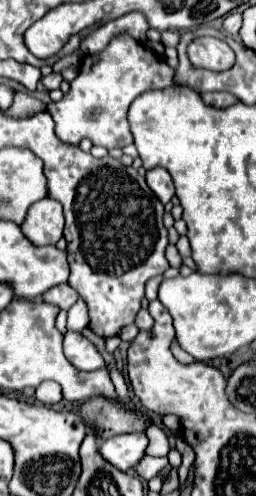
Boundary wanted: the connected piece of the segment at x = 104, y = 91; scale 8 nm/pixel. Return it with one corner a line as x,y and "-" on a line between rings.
118,34
98,54
86,56
86,64
80,66
78,76
72,80
72,90
64,94
60,102
48,104
48,112
56,122
56,134
68,144
78,144
82,138
90,138
104,148
124,148
132,144
130,126
126,120
128,106
136,96
148,90
160,90
174,84
174,70
162,64
152,52
148,52
130,34

